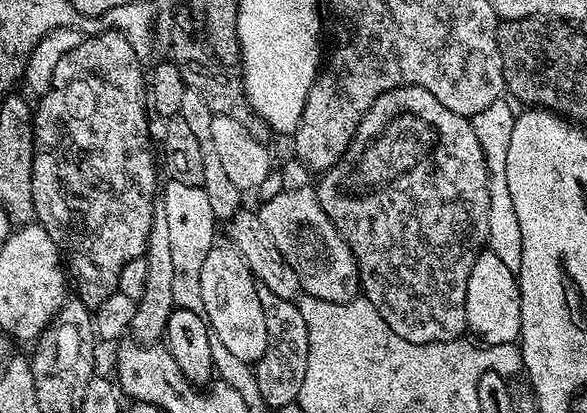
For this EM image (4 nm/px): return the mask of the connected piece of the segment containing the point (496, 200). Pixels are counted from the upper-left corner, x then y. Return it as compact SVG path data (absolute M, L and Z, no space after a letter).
M501 100L490 104L490 108L482 108L482 112L473 114L470 121L474 128L474 136L478 136L478 144L486 156L488 183L490 184L490 224L488 225L487 249L506 268L519 271L522 264L522 227L518 224L518 216L514 212L514 200L510 200L510 184L506 184L506 151L510 149L510 135L514 133L517 111L512 110L513 103Z

